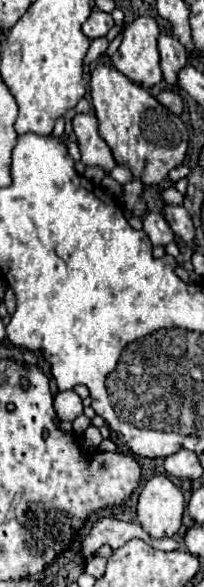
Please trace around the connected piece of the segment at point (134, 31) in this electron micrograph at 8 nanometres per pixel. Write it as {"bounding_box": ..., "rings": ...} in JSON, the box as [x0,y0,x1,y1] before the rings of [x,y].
{"bounding_box":[111,17,163,87],"rings":[[[137,17],[125,27],[121,47],[111,57],[113,67],[143,87],[159,85],[163,75],[159,69],[157,37],[157,21],[153,17]]]}

